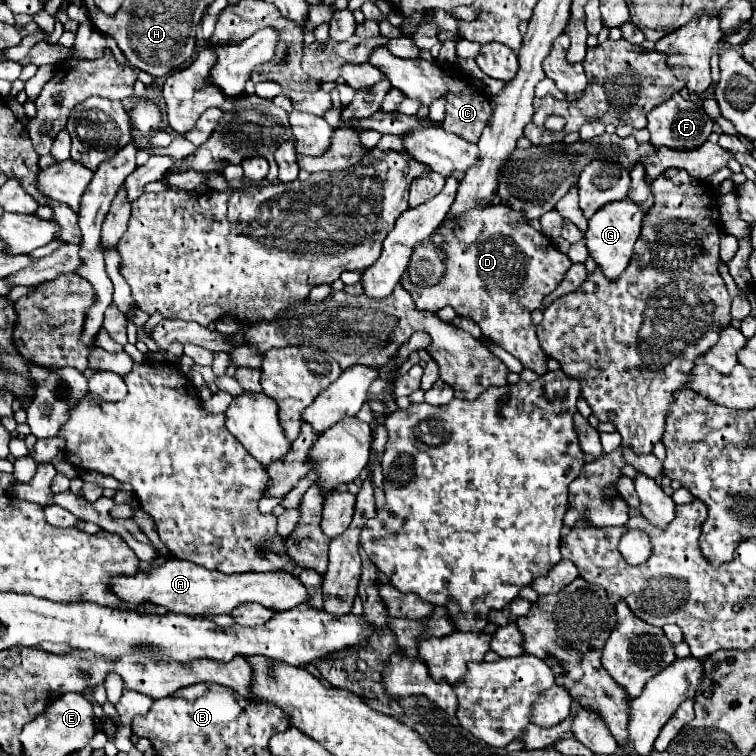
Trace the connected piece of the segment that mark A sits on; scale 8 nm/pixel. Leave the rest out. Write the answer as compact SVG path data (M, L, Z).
M168 558L166 564L154 568L152 572L138 572L138 576L120 576L112 580L112 590L134 610L140 602L150 600L158 606L164 606L172 612L182 614L230 614L240 604L256 602L274 612L286 612L288 608L296 608L306 602L308 590L300 584L300 578L290 572L246 572L246 574L222 574L216 570L200 568L188 560Z

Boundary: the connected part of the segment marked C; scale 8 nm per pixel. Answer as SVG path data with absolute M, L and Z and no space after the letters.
M384 46L374 48L368 56L368 62L372 62L376 68L380 68L388 76L388 80L394 88L402 90L408 98L418 98L426 106L430 106L432 100L446 96L446 130L452 134L458 134L464 140L478 142L482 130L488 126L488 120L492 116L492 106L490 106L488 96L476 92L464 76L460 80L460 76L454 74L454 70L444 64L398 58Z

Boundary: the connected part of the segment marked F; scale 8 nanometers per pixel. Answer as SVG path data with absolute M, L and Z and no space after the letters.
M674 94L670 100L666 100L664 104L656 106L650 114L648 114L648 130L652 134L650 144L654 148L674 148L674 150L692 150L698 148L700 144L706 142L708 134L712 132L712 120L704 114L702 108L698 108L694 102L684 100L680 94Z

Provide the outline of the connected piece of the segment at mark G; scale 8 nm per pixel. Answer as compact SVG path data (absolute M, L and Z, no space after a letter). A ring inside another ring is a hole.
M624 198L624 200L616 202L616 204L606 204L604 208L600 208L600 212L596 212L588 220L586 246L588 246L590 256L602 268L606 278L616 280L624 272L624 268L628 266L628 262L632 258L634 242L640 236L640 226L642 226L644 216L646 216L646 212L642 208L638 208L638 204L634 204L630 198Z

